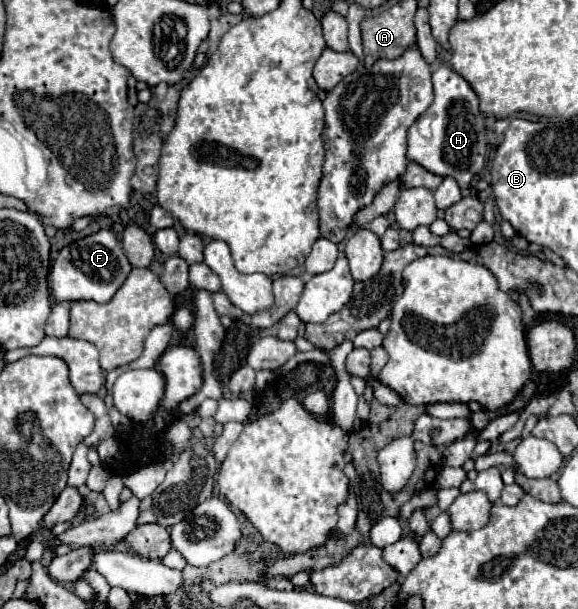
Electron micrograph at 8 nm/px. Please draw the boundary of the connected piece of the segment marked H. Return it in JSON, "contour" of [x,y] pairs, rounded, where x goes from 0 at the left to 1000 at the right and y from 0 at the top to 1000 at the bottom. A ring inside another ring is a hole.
{"contour":[[[768,102],[747,118],[747,141],[751,167],[730,190],[723,190],[730,204],[723,207],[720,197],[706,213],[706,263],[723,266],[751,286],[779,289],[792,296],[796,309],[806,309],[841,263],[841,217],[837,190],[827,177],[827,158],[817,141]]]}

